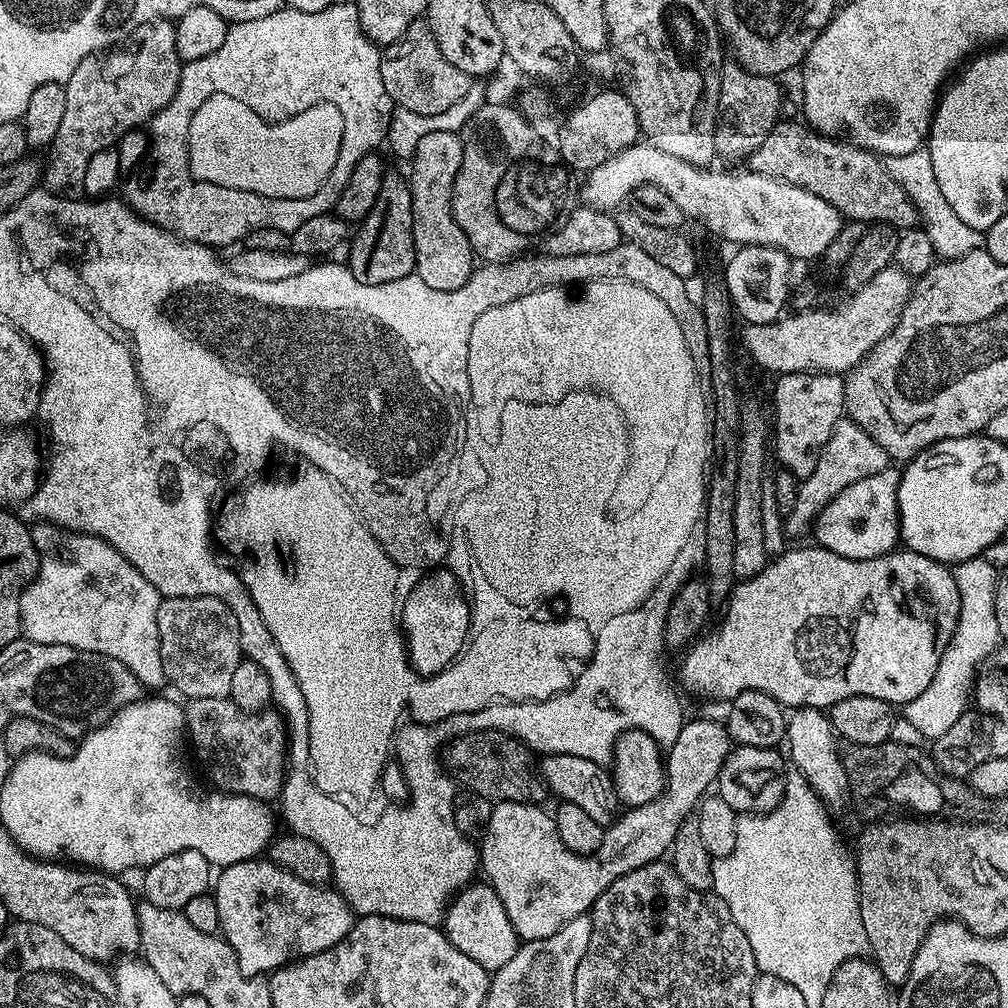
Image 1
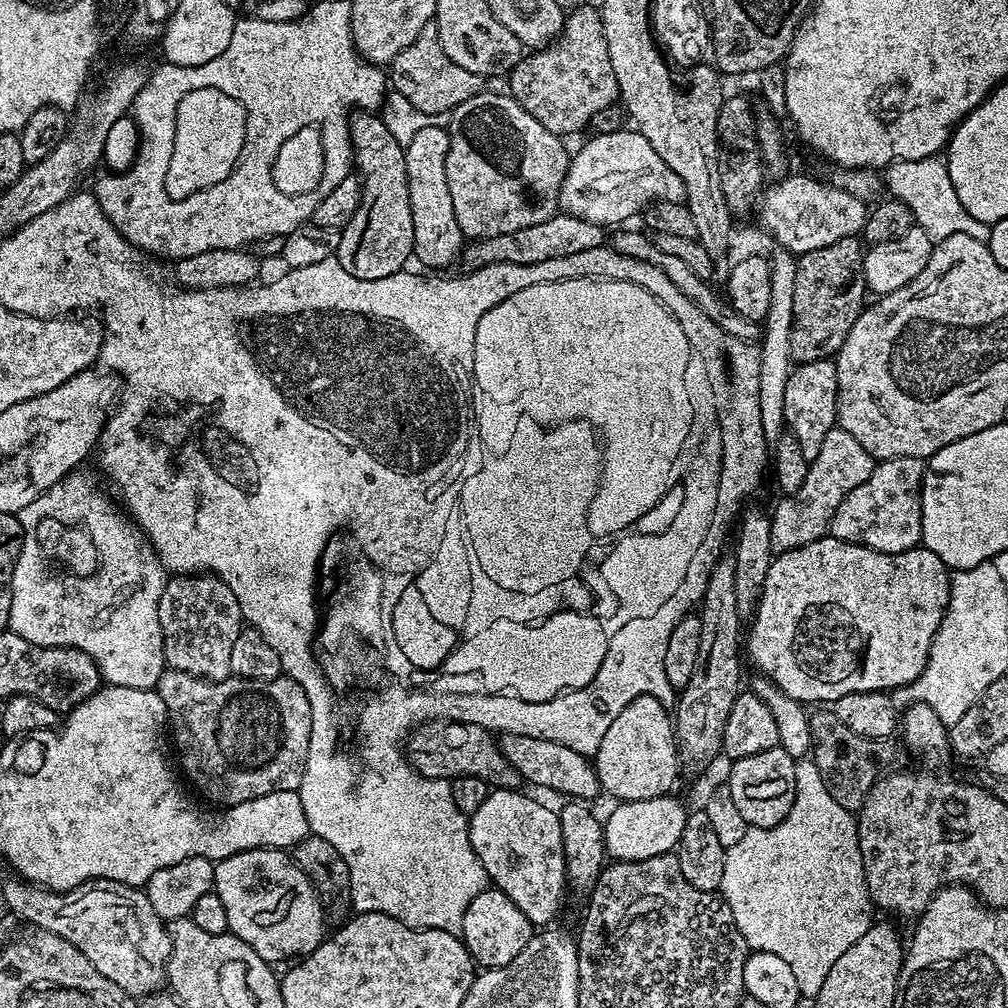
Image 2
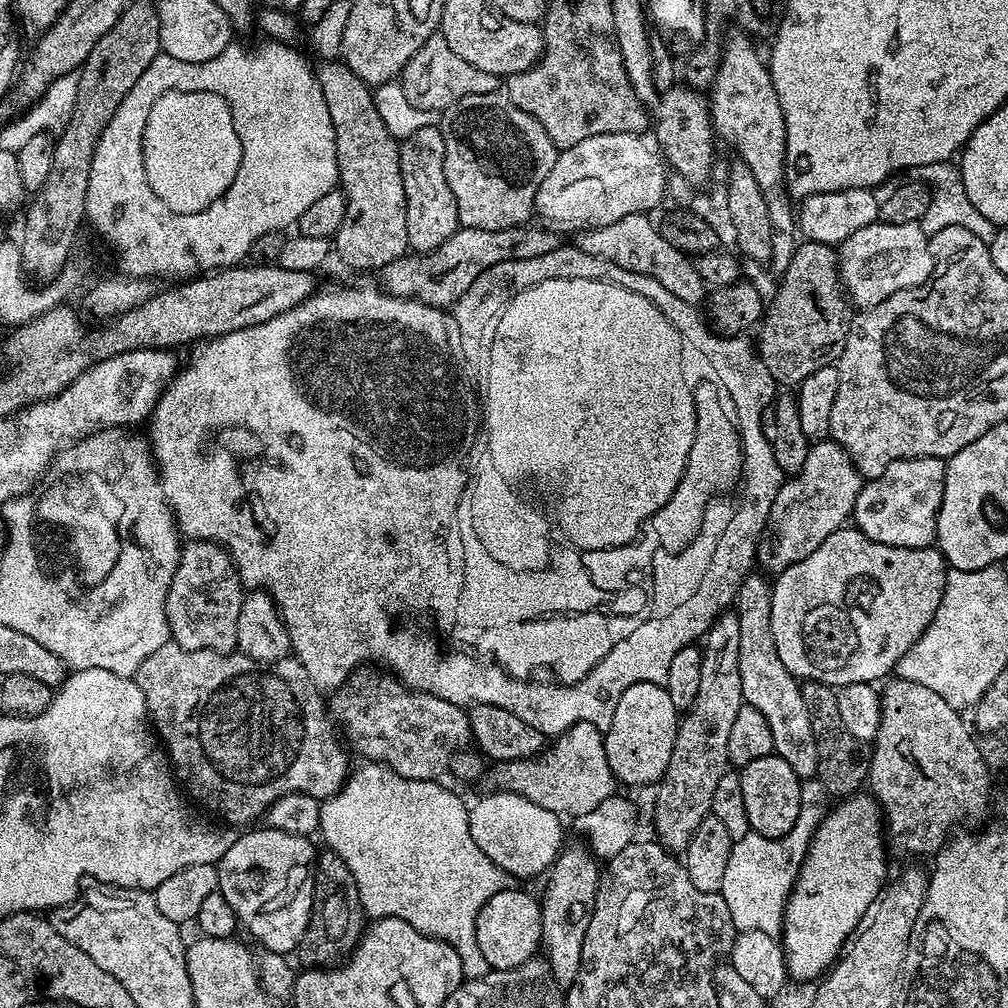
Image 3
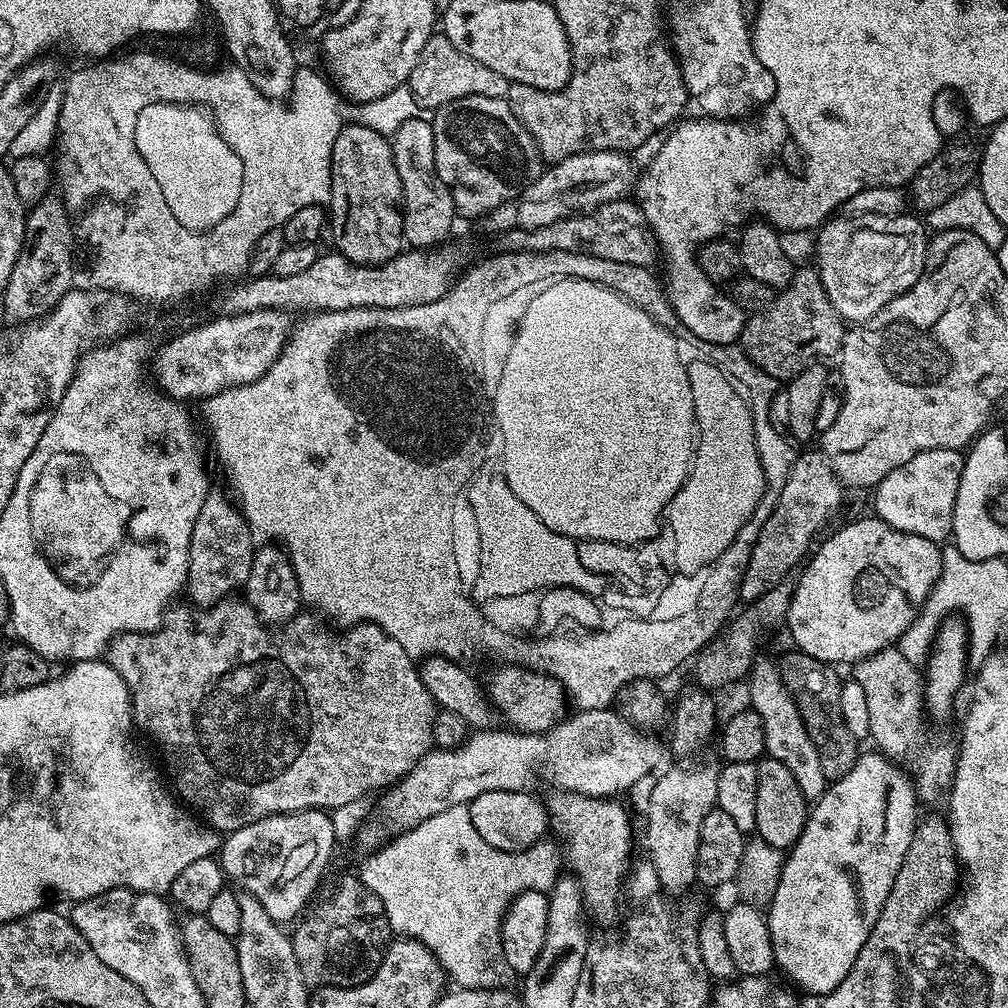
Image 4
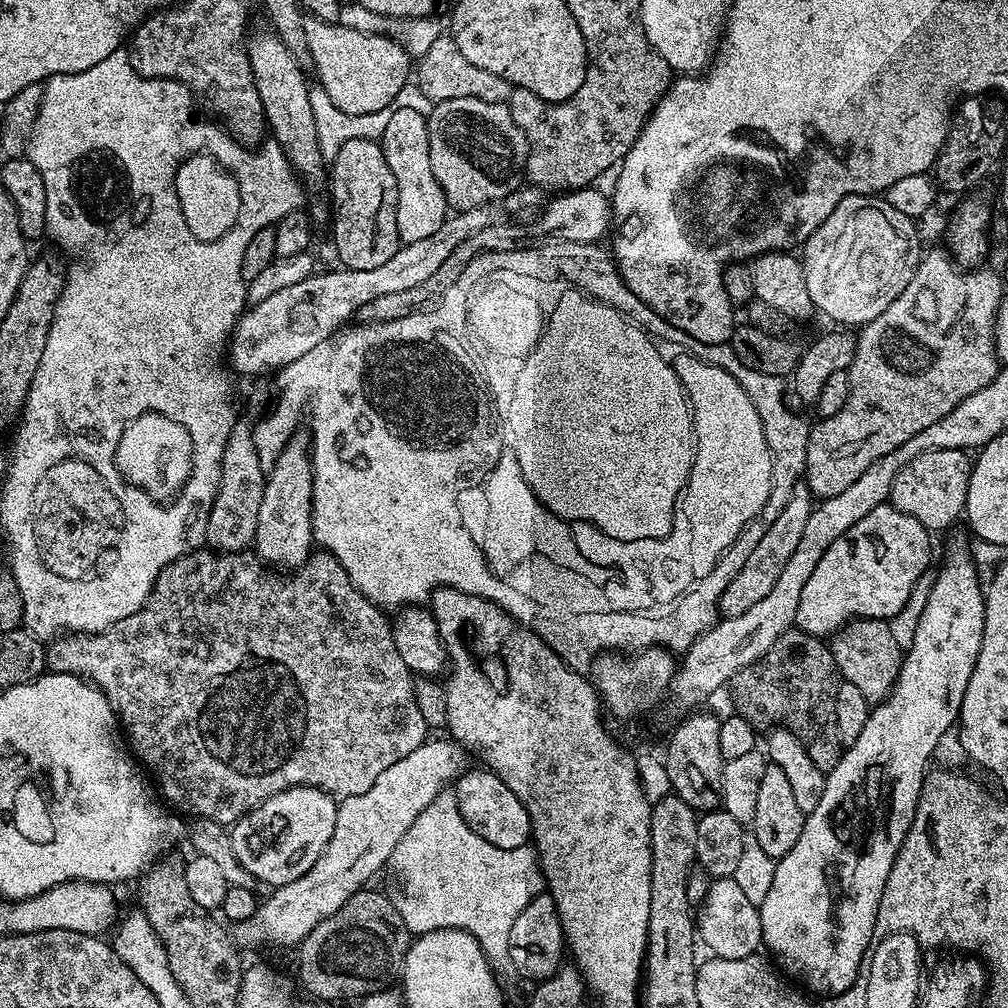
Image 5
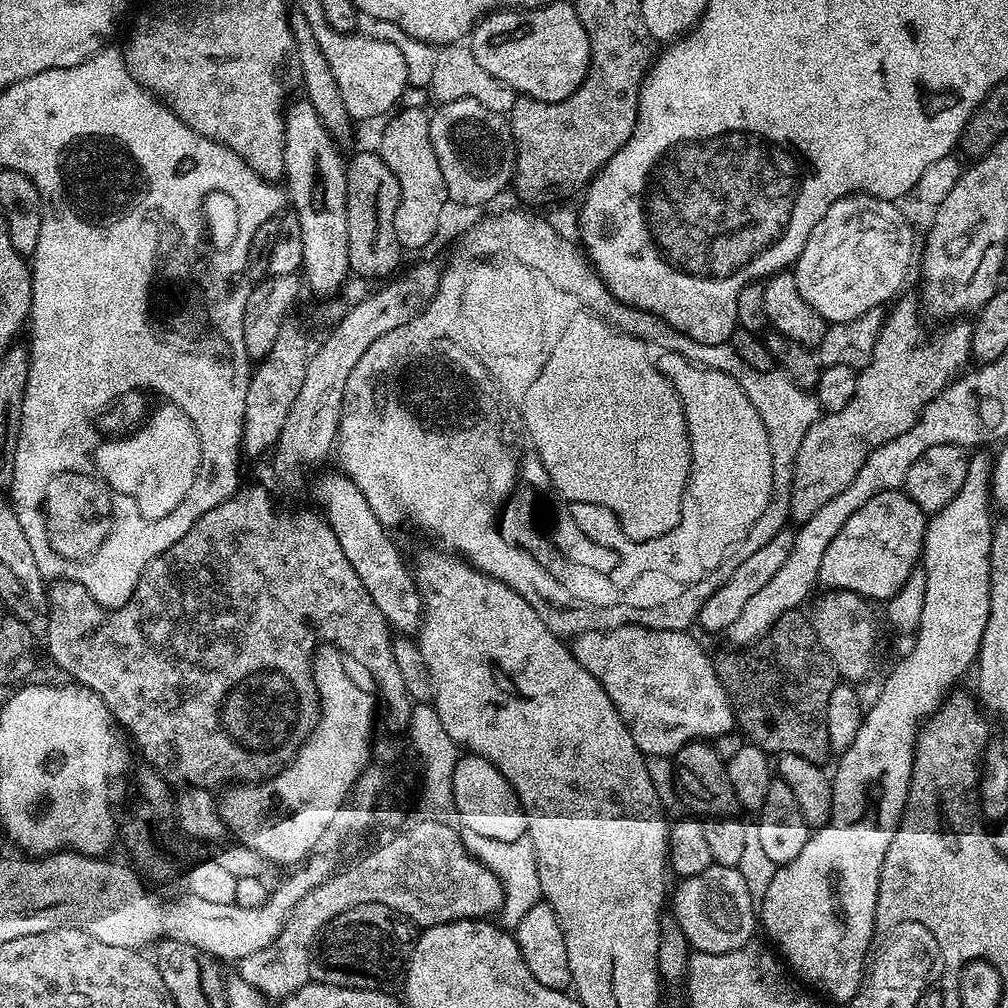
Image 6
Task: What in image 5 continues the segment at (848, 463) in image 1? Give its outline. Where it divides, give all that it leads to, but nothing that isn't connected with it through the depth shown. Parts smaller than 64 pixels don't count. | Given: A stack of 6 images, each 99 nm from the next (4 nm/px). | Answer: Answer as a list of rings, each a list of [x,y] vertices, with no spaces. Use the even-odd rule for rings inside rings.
[[[798,486],[792,492],[790,502],[786,502],[782,514],[770,522],[766,534],[758,541],[758,546],[750,553],[750,558],[746,558],[746,566],[738,570],[734,582],[722,590],[720,599],[720,614],[723,618],[738,618],[738,614],[746,614],[750,606],[754,606],[766,593],[778,582],[778,574],[782,574],[786,567],[786,561],[790,559],[790,554],[794,554],[798,541],[802,538],[802,533],[810,518],[814,507],[814,497],[812,491],[806,486]]]

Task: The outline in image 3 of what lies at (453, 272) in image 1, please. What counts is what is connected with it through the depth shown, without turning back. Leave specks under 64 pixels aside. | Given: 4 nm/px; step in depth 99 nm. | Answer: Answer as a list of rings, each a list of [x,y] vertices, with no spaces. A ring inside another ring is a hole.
[[[422,126],[420,130],[410,134],[409,137],[399,141],[400,165],[402,166],[402,186],[406,190],[406,234],[408,235],[408,247],[413,253],[429,252],[450,234],[454,234],[461,227],[458,218],[458,206],[454,202],[454,194],[450,194],[450,182],[446,182],[446,170],[444,169],[444,143],[439,127]]]

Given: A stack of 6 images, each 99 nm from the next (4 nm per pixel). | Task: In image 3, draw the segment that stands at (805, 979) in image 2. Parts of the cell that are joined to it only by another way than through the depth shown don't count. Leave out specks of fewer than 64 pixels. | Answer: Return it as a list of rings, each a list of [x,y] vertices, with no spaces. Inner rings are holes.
[[[808,778],[800,785],[802,806],[798,822],[782,838],[766,838],[749,830],[746,835],[732,845],[730,862],[726,862],[726,874],[722,878],[720,896],[734,918],[737,930],[762,930],[762,934],[779,937],[784,926],[784,907],[792,893],[794,882],[800,873],[802,862],[808,853],[808,843],[816,832],[816,827],[824,818],[826,793],[819,779]]]

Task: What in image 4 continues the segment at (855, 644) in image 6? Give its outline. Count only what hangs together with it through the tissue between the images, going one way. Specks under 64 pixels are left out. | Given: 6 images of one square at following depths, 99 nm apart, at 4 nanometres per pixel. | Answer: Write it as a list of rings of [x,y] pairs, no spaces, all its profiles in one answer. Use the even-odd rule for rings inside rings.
[[[893,646],[868,656],[865,660],[859,660],[854,665],[854,679],[858,686],[862,686],[868,712],[870,714],[870,730],[868,735],[871,743],[881,754],[888,757],[893,764],[899,766],[910,777],[917,797],[928,804],[943,797],[951,789],[952,775],[956,773],[956,760],[958,757],[958,744],[944,732],[931,732],[928,724],[924,721],[926,709],[924,707],[924,683],[922,672],[917,665],[906,662],[906,658],[900,652],[899,647]]]

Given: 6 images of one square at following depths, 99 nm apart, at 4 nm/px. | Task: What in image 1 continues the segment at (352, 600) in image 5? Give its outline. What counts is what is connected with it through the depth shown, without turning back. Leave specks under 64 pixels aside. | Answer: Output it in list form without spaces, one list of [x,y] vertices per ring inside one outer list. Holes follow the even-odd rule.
[[[198,698],[187,701],[184,718],[191,747],[193,744],[197,748],[196,756],[205,774],[212,779],[213,789],[265,802],[272,802],[275,796],[277,799],[283,793],[286,765],[290,760],[290,732],[285,717],[279,711],[265,710],[253,714],[238,710],[231,698]],[[485,730],[455,737],[443,749],[442,764],[461,789],[482,794],[482,798],[539,805],[546,787],[528,755],[529,749],[515,735],[504,730]]]

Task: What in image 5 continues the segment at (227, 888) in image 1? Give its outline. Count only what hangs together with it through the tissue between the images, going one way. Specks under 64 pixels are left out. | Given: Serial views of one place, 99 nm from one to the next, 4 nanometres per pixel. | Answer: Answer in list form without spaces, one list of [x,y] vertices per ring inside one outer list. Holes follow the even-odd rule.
[[[291,788],[266,798],[266,802],[231,825],[232,846],[238,862],[261,885],[272,888],[302,878],[318,862],[322,850],[326,850],[326,842],[330,842],[330,834],[334,834],[337,807],[337,801],[320,788]]]

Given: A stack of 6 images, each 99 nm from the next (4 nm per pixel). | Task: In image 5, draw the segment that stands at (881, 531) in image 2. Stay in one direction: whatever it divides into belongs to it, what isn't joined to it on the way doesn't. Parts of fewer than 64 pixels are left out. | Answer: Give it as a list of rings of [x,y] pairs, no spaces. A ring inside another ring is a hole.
[[[963,448],[954,450],[926,450],[918,454],[902,470],[898,470],[898,478],[894,478],[890,502],[902,514],[910,514],[910,518],[918,518],[929,533],[937,534],[948,528],[956,519],[964,516],[964,503],[970,486],[970,474],[974,460]]]

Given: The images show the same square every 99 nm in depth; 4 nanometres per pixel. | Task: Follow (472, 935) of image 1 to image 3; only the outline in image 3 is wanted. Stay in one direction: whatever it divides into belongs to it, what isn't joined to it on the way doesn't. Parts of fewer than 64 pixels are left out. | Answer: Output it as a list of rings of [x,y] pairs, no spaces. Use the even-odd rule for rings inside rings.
[[[513,886],[494,894],[476,919],[476,945],[478,950],[486,957],[489,969],[492,970],[510,970],[522,966],[526,961],[533,959],[541,951],[542,945],[542,914],[540,913],[540,901],[534,895],[528,892],[519,892],[519,887]]]

